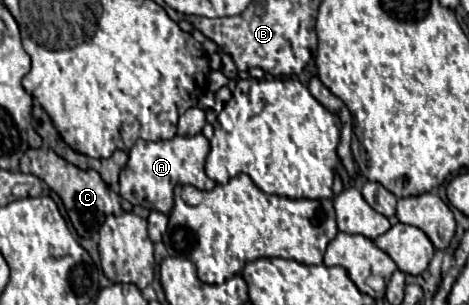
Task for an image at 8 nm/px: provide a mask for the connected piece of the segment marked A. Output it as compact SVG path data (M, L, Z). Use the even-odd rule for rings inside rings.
M198 133L194 137L174 137L168 141L142 141L138 139L128 153L128 163L120 173L120 197L132 205L146 207L150 211L160 211L164 215L172 213L172 189L180 183L198 185L198 189L214 189L214 181L204 173L204 161L210 151L208 139Z

